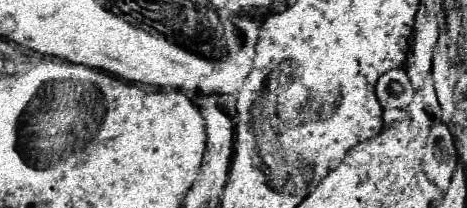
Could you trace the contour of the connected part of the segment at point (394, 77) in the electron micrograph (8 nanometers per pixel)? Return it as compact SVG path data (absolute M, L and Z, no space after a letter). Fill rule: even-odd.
M404 68L384 72L376 82L376 98L382 108L404 108L414 96L414 86L406 78Z

